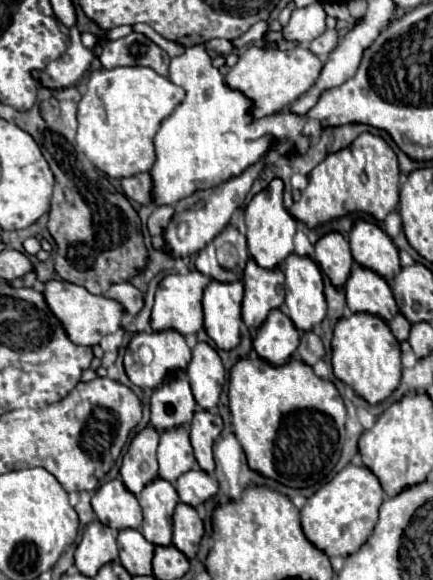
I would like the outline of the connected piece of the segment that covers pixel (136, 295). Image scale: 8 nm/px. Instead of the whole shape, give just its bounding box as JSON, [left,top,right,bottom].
[104,281,144,315]

